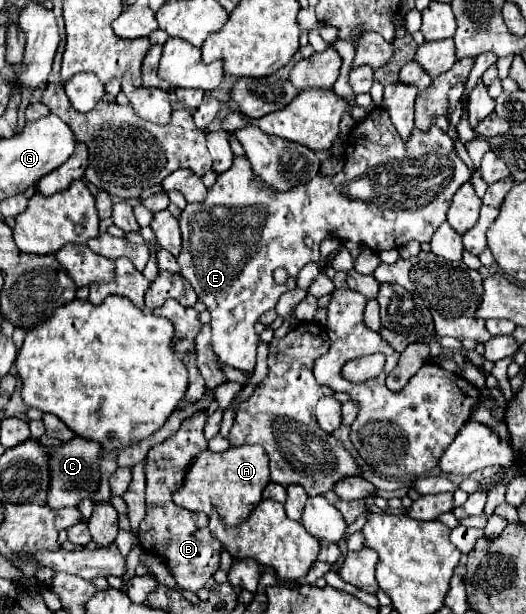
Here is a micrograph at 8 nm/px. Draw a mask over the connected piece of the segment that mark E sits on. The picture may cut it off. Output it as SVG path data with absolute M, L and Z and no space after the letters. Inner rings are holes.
M376 107L376 111L370 111L366 119L352 129L352 133L354 137L350 137L344 155L344 169L334 177L316 175L310 183L302 185L302 189L296 189L294 193L278 193L264 185L258 175L254 175L246 157L234 157L232 167L226 173L220 173L216 183L208 189L206 201L184 207L180 215L180 273L194 287L198 299L212 315L212 345L222 363L242 371L254 371L258 345L254 323L262 313L270 311L278 303L284 291L294 289L296 275L308 261L319 265L320 272L325 271L320 266L318 251L322 239L338 237L342 241L354 241L370 247L376 253L404 247L410 241L430 241L432 233L440 227L440 223L446 221L446 211L454 193L470 181L470 169L456 155L452 139L438 127L432 127L428 133L418 133L416 139L410 137L408 141L402 141L398 131L392 127L388 113L382 107ZM304 235L312 235L312 249L304 245ZM276 269L286 269L288 279L284 285L274 281Z

